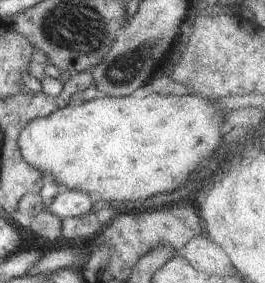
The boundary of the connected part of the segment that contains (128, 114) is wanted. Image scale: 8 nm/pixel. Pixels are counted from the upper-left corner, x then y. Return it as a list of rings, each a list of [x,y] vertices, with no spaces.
[[[150,93],[144,98],[133,97],[132,95],[126,97],[104,97],[91,99],[84,103],[72,103],[57,112],[53,112],[51,116],[45,116],[45,118],[37,118],[27,124],[21,134],[19,134],[18,145],[21,151],[23,160],[27,161],[29,166],[37,168],[44,172],[46,177],[55,181],[58,185],[70,189],[77,189],[81,192],[90,194],[94,199],[104,200],[107,204],[111,200],[115,202],[125,201],[134,202],[135,200],[145,200],[150,196],[156,194],[163,194],[163,192],[173,192],[176,188],[184,188],[185,180],[187,176],[191,174],[203,162],[205,158],[209,156],[214,160],[220,158],[223,155],[223,151],[220,150],[221,146],[221,122],[225,116],[225,111],[221,110],[215,102],[207,100],[207,98],[199,98],[199,96],[183,96],[183,95],[161,95],[157,93]]]

